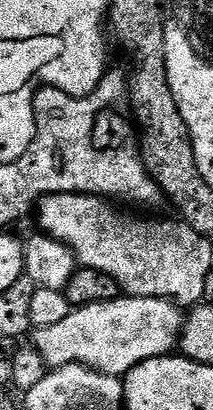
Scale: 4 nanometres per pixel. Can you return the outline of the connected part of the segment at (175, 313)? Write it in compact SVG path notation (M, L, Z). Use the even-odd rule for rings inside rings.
M118 297L110 303L96 303L86 307L70 310L59 325L47 325L36 332L31 340L32 346L50 368L72 367L80 365L90 367L93 371L101 371L104 375L124 377L132 367L137 367L148 359L157 359L160 355L170 354L178 346L183 326L183 311L178 304L167 299L151 297Z

